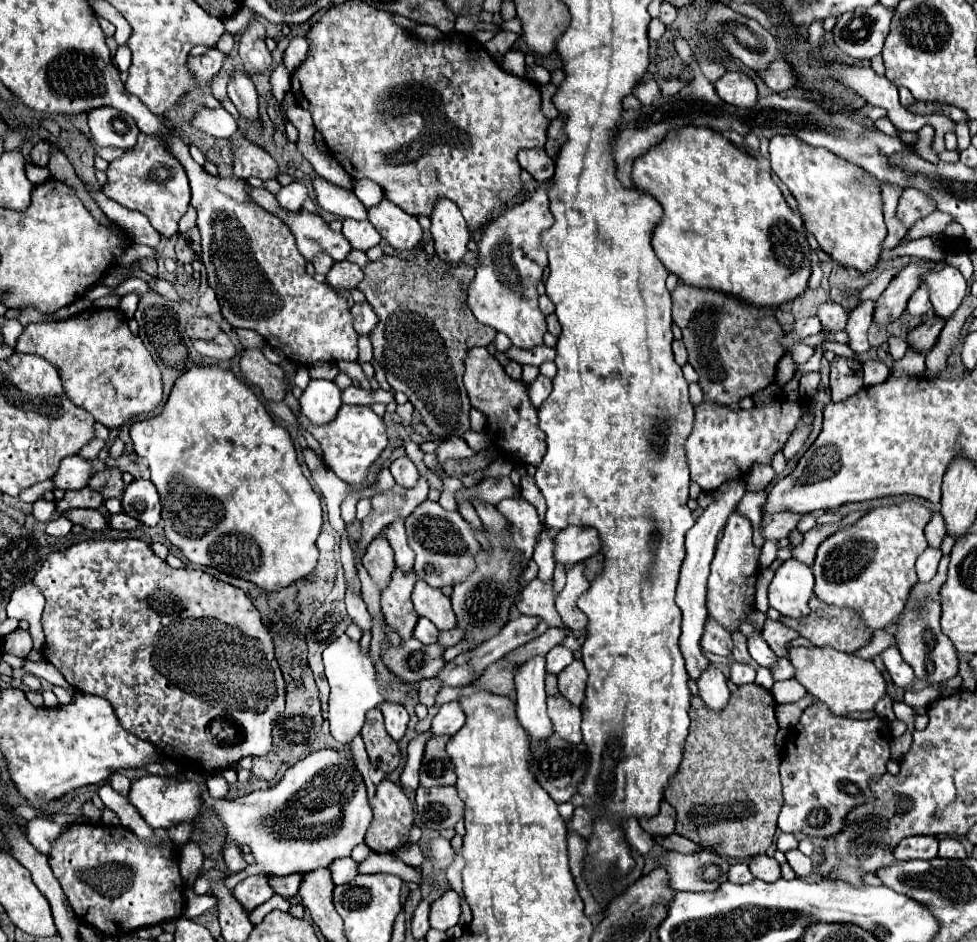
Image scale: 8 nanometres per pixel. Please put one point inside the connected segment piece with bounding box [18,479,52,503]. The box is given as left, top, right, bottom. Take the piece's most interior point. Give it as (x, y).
(33, 493)

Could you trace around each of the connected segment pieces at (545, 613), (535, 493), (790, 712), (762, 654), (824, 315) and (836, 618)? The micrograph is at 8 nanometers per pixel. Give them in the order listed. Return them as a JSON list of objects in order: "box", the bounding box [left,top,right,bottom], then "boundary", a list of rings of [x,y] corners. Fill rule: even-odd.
[{"box":[516,577,564,627],"boundary":[[[538,577],[532,579],[520,593],[520,601],[516,603],[518,611],[522,615],[538,615],[542,617],[548,625],[552,627],[564,627],[556,607],[554,607],[554,599],[556,599],[556,591],[554,591],[554,583],[542,583]]]},{"box":[520,473,546,519],"boundary":[[[526,473],[526,475],[522,477],[522,481],[520,481],[520,487],[522,487],[522,493],[520,493],[520,495],[522,495],[528,503],[532,503],[532,505],[536,507],[540,519],[544,519],[546,503],[544,503],[544,499],[542,499],[542,493],[538,491],[538,485],[534,483],[534,477]]]},{"box":[775,694,813,728],"boundary":[[[806,694],[802,699],[795,703],[777,705],[775,708],[778,725],[781,728],[793,728],[798,723],[803,710],[813,703],[813,697]]]},{"box":[748,633,776,667],"boundary":[[[754,633],[748,637],[748,651],[750,651],[752,659],[762,667],[770,667],[776,661],[776,655],[772,653],[772,649],[768,649],[768,645],[760,633]]]},{"box":[818,301,848,333],"boundary":[[[826,301],[818,307],[818,319],[822,321],[822,327],[830,333],[836,333],[836,331],[842,331],[846,327],[846,321],[848,321],[848,315],[846,311],[842,309],[842,305],[834,303],[834,301]]]},{"box":[780,595,872,653],"boundary":[[[816,595],[812,597],[812,611],[810,615],[802,617],[802,619],[790,619],[790,617],[782,617],[780,619],[784,625],[788,625],[790,629],[796,629],[802,637],[806,637],[812,645],[818,645],[818,647],[832,647],[836,651],[848,651],[848,653],[854,653],[856,649],[864,647],[866,643],[870,643],[872,639],[872,633],[860,623],[858,615],[852,613],[852,611],[840,611],[836,607],[826,607]]]}]

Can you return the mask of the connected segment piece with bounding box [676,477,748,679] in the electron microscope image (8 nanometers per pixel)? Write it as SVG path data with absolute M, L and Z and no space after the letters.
M742 477L738 479L730 479L726 481L722 487L718 487L712 495L714 501L704 509L704 513L700 515L700 519L694 523L694 527L686 533L686 559L682 563L682 571L680 571L680 581L678 581L678 589L676 589L676 605L682 611L682 635L680 635L680 651L686 659L686 671L692 679L698 679L702 669L708 667L708 659L702 655L702 647L700 647L700 637L704 631L704 621L708 617L706 611L706 579L710 575L710 563L714 557L714 549L716 549L716 537L718 533L724 529L724 523L728 519L728 515L738 507L740 499L746 495L746 481Z

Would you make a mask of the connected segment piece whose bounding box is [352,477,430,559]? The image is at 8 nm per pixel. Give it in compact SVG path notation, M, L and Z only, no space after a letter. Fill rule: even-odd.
M420 477L416 487L404 489L394 485L392 489L386 489L382 493L376 493L372 497L372 511L370 515L362 521L362 537L360 541L352 543L354 549L354 559L360 559L370 545L370 541L394 519L402 517L406 519L422 501L428 497L428 483L426 477Z

